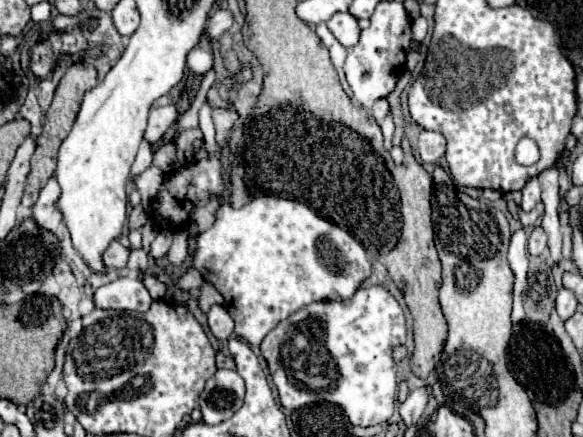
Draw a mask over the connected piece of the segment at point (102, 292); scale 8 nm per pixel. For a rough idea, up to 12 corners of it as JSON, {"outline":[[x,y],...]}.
{"outline":[[138,278],[94,292],[96,308],[146,312],[154,300]]}

